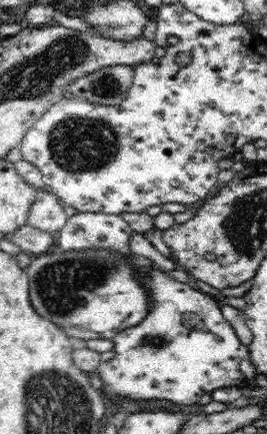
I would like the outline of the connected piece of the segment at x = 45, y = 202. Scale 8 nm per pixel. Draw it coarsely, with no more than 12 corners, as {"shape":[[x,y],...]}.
{"shape":[[38,189],[27,224],[56,235],[68,221],[65,205]]}

